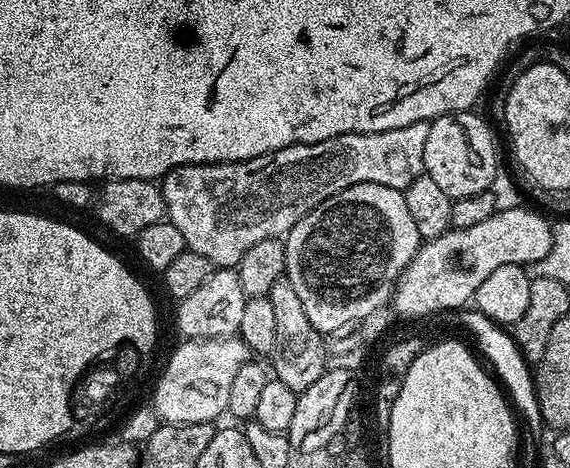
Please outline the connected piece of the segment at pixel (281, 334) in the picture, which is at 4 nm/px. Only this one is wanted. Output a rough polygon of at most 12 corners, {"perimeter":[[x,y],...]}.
{"perimeter":[[286,277],[274,309],[275,378],[298,393],[326,370],[325,336]]}

